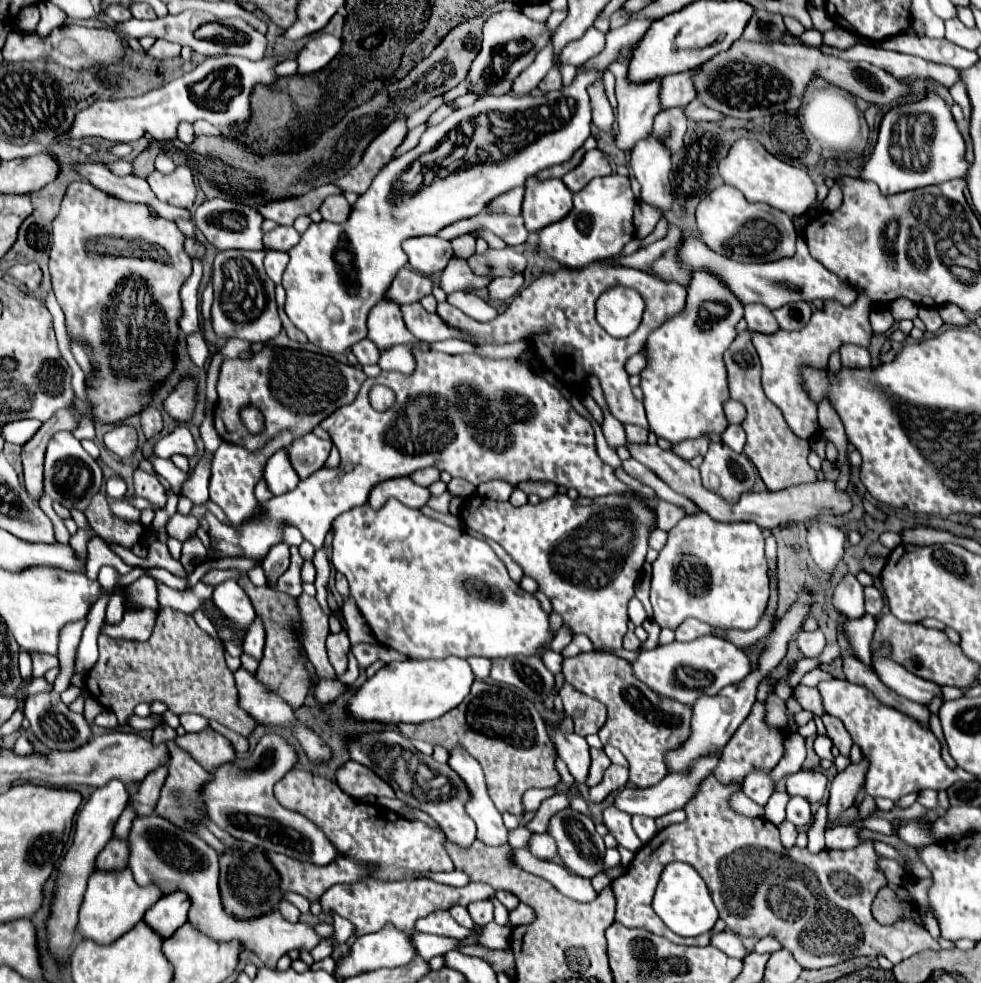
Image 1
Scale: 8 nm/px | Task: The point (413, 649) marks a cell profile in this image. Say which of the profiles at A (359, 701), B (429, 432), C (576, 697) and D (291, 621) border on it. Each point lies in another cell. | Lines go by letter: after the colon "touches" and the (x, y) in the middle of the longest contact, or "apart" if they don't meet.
A: touches (435, 659)
B: touches (344, 512)
C: apart
D: apart

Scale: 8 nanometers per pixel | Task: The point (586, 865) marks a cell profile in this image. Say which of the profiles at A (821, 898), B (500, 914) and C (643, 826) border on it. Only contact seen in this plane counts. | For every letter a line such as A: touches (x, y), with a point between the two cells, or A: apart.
A: touches (620, 876)
B: apart
C: apart

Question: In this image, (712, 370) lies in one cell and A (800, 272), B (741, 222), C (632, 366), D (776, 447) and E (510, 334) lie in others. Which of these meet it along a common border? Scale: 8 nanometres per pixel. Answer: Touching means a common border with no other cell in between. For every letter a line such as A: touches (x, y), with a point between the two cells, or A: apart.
A: touches (718, 283)
B: apart
C: touches (645, 363)
D: touches (725, 366)
E: touches (645, 414)

